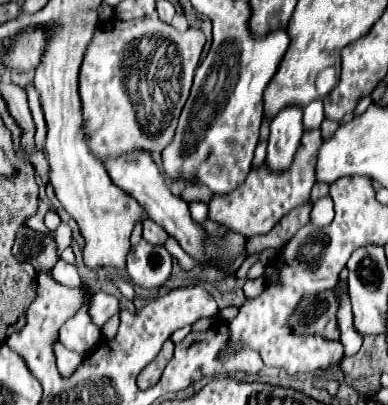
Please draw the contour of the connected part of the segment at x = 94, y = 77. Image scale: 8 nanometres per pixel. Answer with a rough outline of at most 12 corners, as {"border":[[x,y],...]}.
{"border":[[158,17],[94,31],[80,69],[102,161],[172,141],[206,39]]}

